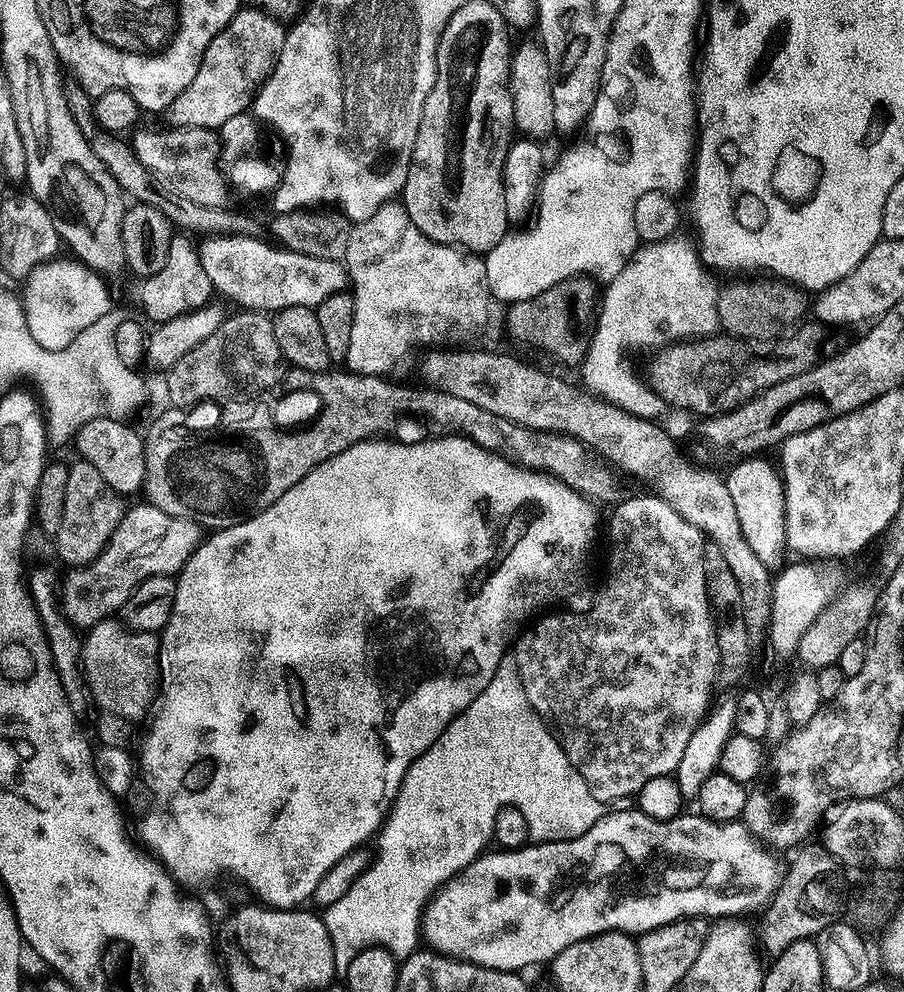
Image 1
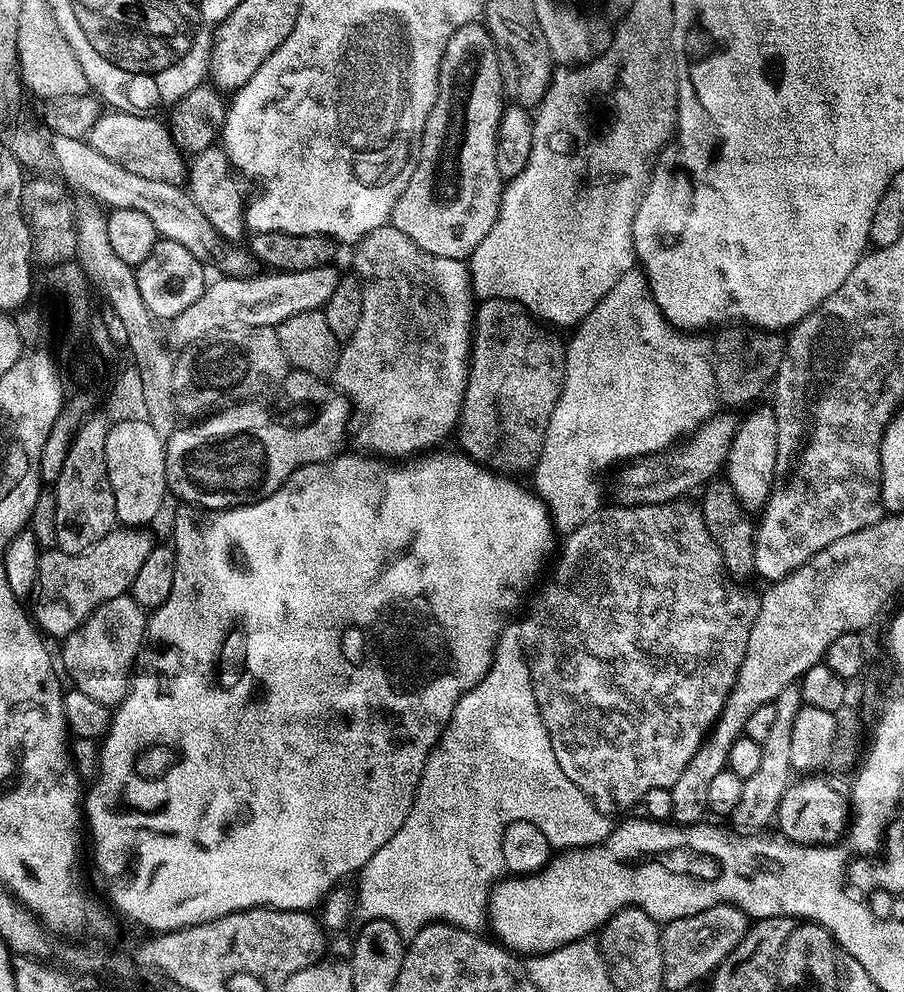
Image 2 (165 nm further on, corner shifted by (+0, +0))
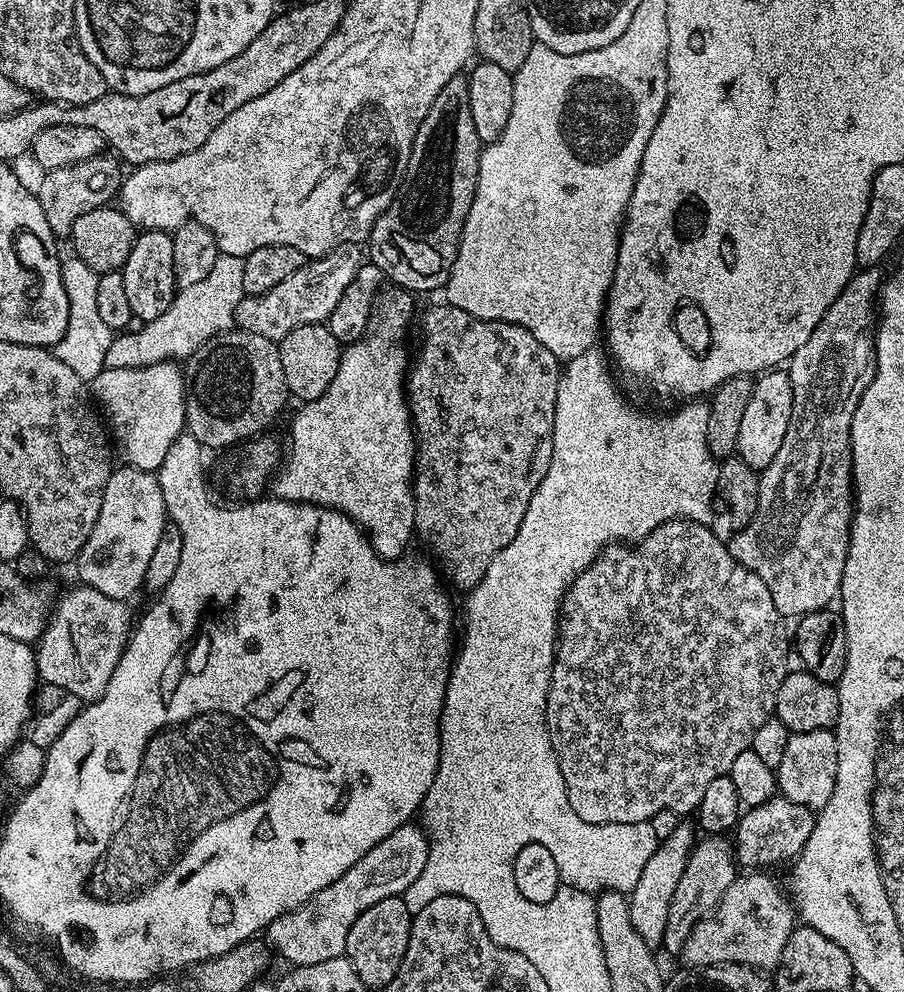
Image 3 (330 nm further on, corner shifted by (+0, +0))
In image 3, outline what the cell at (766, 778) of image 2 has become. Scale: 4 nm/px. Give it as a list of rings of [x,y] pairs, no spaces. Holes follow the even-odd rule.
[[[706,836],[693,845],[688,856],[686,870],[679,879],[678,887],[670,902],[669,917],[666,918],[666,931],[661,945],[670,952],[681,953],[689,934],[699,924],[701,919],[711,915],[720,904],[723,894],[730,888],[738,875],[738,866],[732,844],[722,836]]]

